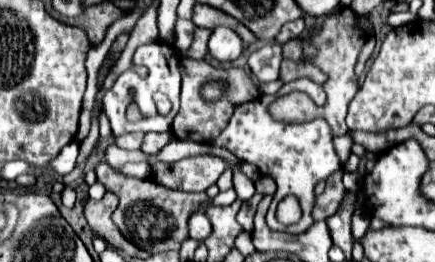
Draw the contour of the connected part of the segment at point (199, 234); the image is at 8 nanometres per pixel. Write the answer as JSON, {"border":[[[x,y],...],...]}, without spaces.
{"border":[[[203,203],[201,211],[197,211],[195,215],[191,215],[191,219],[189,219],[189,237],[191,237],[191,239],[197,239],[197,241],[205,241],[205,239],[211,235],[211,231],[213,231],[209,219],[207,219],[205,213],[203,213],[205,205],[207,205],[207,203]]]}

